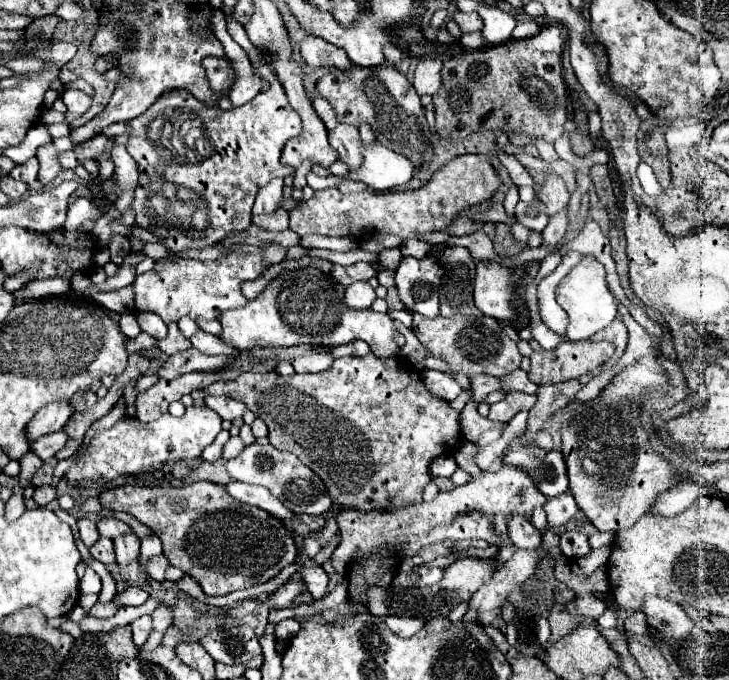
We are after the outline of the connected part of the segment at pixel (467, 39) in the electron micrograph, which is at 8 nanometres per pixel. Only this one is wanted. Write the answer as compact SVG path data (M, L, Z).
M469 32L469 34L463 34L463 36L459 38L459 42L461 42L465 48L471 48L471 50L483 48L483 46L485 46L485 42L483 42L483 38L481 38L481 32Z

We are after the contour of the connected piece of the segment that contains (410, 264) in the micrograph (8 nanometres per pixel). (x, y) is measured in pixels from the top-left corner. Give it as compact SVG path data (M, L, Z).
M431 254L425 258L405 256L395 272L395 282L399 298L409 312L419 312L423 316L439 314L439 284L443 268L439 260Z

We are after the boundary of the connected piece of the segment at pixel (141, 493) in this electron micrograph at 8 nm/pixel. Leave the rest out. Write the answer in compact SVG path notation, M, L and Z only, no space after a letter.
M193 482L185 486L119 486L119 488L109 488L99 494L101 506L105 510L123 510L135 516L143 526L151 528L153 534L157 534L163 542L163 554L169 558L171 566L177 566L183 570L183 574L189 574L195 578L203 592L207 596L221 596L229 594L233 590L241 588L251 588L255 584L263 584L271 578L275 578L285 566L293 564L297 558L297 546L293 542L291 530L283 526L279 518L273 514L241 504L235 498L231 498L225 490L225 486L215 484L215 482Z

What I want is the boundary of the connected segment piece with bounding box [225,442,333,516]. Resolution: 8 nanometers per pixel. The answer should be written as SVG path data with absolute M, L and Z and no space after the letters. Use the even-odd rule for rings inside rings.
M255 442L255 444L245 446L245 450L237 458L231 458L225 462L225 468L233 480L265 486L277 500L283 502L283 506L287 506L295 514L319 516L319 514L329 512L333 506L319 476L311 472L311 468L307 468L295 454L281 452L271 444L261 446Z

